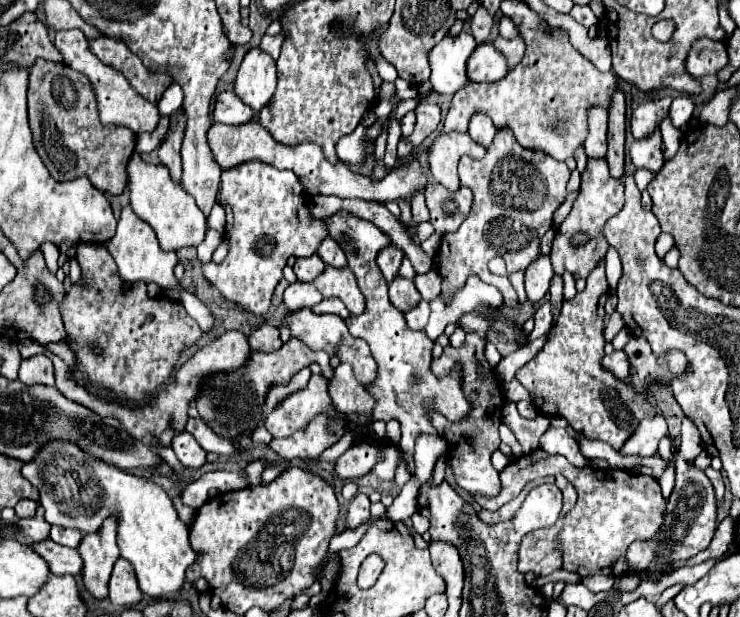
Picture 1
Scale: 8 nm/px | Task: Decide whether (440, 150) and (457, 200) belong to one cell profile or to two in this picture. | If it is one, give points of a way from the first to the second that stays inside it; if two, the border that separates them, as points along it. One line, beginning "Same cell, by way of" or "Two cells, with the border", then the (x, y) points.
Two cells, with the border (431, 179), (435, 180), (437, 183), (440, 183), (449, 191), (458, 191), (460, 186)

